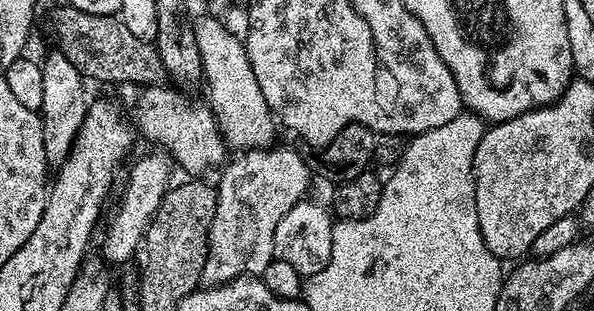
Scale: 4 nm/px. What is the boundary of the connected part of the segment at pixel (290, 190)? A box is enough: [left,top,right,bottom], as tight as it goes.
[204,147,311,285]

